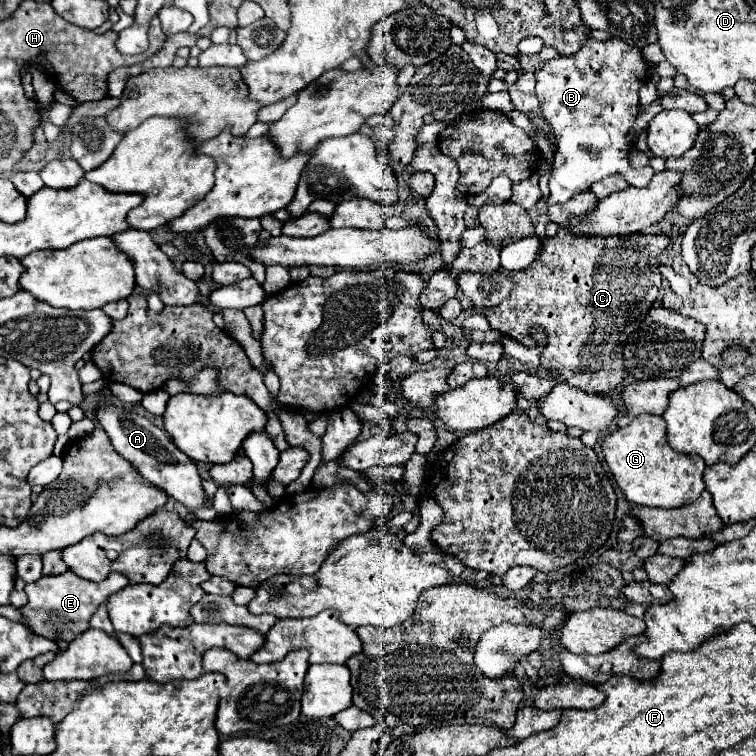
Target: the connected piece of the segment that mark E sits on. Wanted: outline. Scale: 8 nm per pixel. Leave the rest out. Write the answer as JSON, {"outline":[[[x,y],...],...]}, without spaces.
{"outline":[[[64,572],[60,576],[42,576],[40,580],[26,584],[26,594],[28,594],[28,604],[20,608],[22,616],[26,618],[26,626],[30,626],[34,632],[40,636],[48,636],[50,640],[64,638],[64,640],[74,640],[78,634],[88,630],[88,622],[92,614],[98,610],[98,606],[114,592],[122,590],[128,584],[126,576],[112,574],[102,582],[90,582],[84,578],[78,578],[72,572]]]}

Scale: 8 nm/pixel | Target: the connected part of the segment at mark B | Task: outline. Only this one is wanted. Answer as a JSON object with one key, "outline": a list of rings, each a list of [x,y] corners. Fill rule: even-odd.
{"outline":[[[590,38],[574,56],[560,56],[536,68],[540,110],[556,136],[548,204],[562,204],[612,174],[624,176],[636,188],[644,188],[650,182],[654,176],[652,166],[634,168],[628,162],[628,132],[640,110],[638,90],[646,80],[648,68],[642,52],[618,38],[606,42]]]}

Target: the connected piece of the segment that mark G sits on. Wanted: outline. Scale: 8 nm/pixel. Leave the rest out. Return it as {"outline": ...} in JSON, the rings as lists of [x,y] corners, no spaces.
{"outline":[[[636,416],[636,420],[632,420],[626,428],[618,428],[604,438],[602,452],[620,490],[628,502],[636,506],[682,508],[684,504],[692,504],[692,500],[696,500],[706,488],[702,480],[706,470],[704,460],[700,460],[700,456],[686,456],[668,446],[666,422],[662,416]]]}

